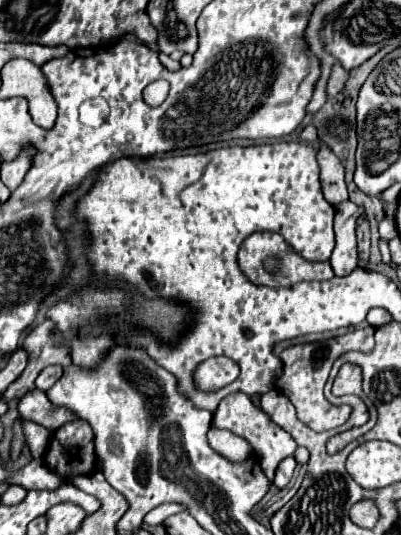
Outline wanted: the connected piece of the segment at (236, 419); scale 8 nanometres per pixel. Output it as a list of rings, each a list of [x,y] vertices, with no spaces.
[[[236,392],[236,394],[230,394],[226,396],[220,404],[218,404],[218,410],[214,414],[214,420],[212,420],[212,426],[214,428],[224,428],[224,430],[230,430],[242,438],[246,438],[250,442],[250,446],[254,448],[256,456],[260,458],[260,468],[262,472],[268,476],[268,480],[274,480],[274,472],[276,472],[276,466],[294,454],[294,450],[298,448],[298,444],[294,442],[294,438],[290,434],[286,434],[280,426],[276,426],[270,416],[266,412],[262,412],[262,408],[256,408],[250,400],[248,394],[242,394],[242,392]]]

